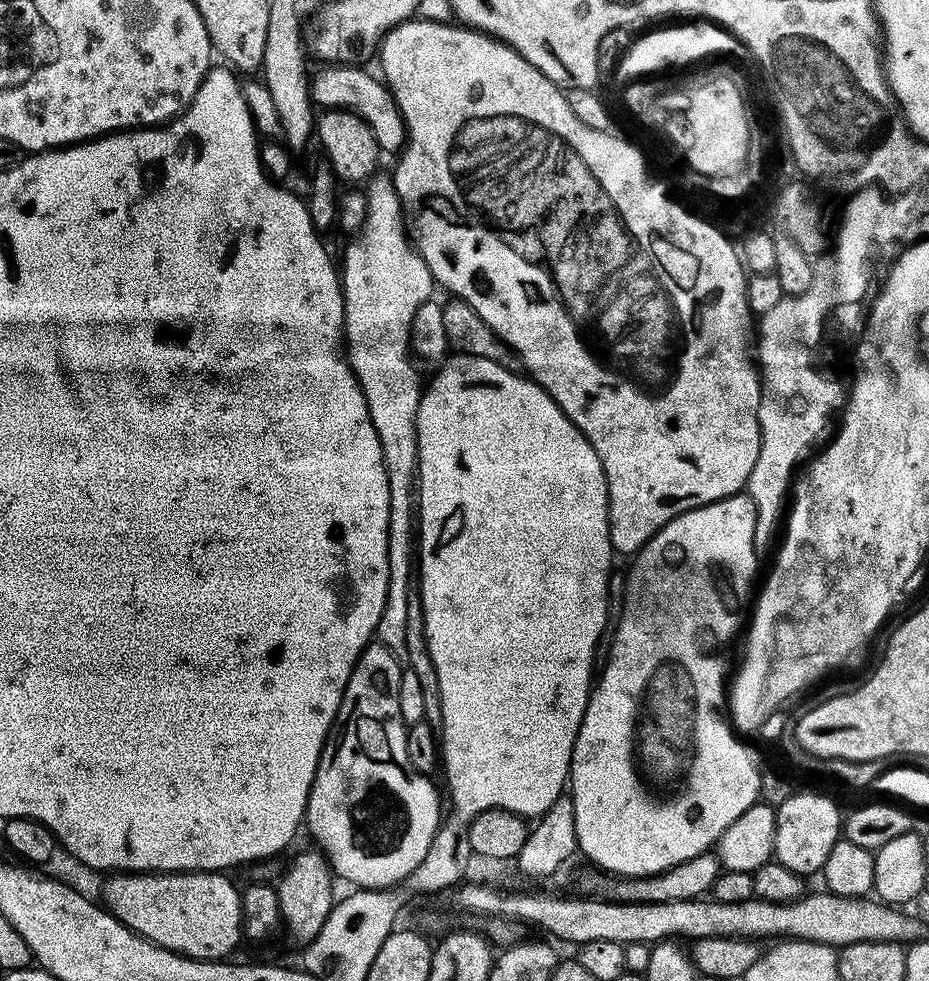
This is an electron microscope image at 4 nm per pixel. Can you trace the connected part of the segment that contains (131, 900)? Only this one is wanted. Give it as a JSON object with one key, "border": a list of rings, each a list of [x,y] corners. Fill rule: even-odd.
{"border":[[[126,872],[123,874],[112,874],[107,877],[108,880],[104,884],[104,900],[103,903],[106,905],[109,912],[112,913],[113,916],[117,916],[118,919],[123,922],[124,925],[129,928],[132,932],[137,932],[139,936],[145,936],[148,941],[152,944],[158,945],[160,948],[165,948],[166,950],[170,950],[171,952],[176,952],[179,956],[187,956],[190,960],[207,960],[209,962],[220,962],[225,958],[231,957],[228,956],[232,951],[235,950],[236,947],[239,946],[240,940],[242,941],[242,925],[240,922],[240,893],[241,889],[239,887],[235,888],[234,885],[231,884],[230,881],[227,880],[227,875],[218,873],[218,872]]]}

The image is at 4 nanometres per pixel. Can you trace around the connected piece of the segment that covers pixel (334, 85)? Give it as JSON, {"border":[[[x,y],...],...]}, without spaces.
{"border":[[[331,62],[320,66],[310,76],[312,99],[321,109],[347,108],[349,112],[358,114],[368,123],[374,138],[378,142],[381,153],[399,153],[403,149],[408,131],[404,125],[400,111],[398,110],[387,84],[379,75],[367,72],[367,67],[356,64],[333,64]]]}

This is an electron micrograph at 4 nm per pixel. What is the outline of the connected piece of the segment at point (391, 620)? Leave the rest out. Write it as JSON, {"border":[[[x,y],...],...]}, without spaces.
{"border":[[[377,174],[372,177],[367,185],[368,193],[368,218],[364,229],[356,237],[356,244],[352,244],[344,252],[344,268],[342,264],[342,287],[344,289],[344,335],[346,337],[346,355],[351,363],[352,371],[356,374],[356,381],[360,383],[362,394],[366,398],[366,406],[370,410],[370,422],[374,422],[374,430],[378,434],[378,442],[382,446],[382,458],[388,471],[388,485],[390,486],[390,522],[388,523],[388,561],[390,562],[390,582],[386,586],[386,606],[382,610],[382,618],[378,618],[375,639],[393,650],[403,649],[406,644],[406,598],[410,591],[410,580],[414,578],[414,485],[418,480],[418,442],[416,441],[416,411],[420,405],[422,395],[422,380],[420,384],[420,372],[417,361],[414,359],[412,350],[412,323],[422,302],[426,302],[433,295],[434,281],[426,262],[416,251],[410,233],[406,227],[402,202],[398,198],[396,188],[392,184],[391,175]]]}

